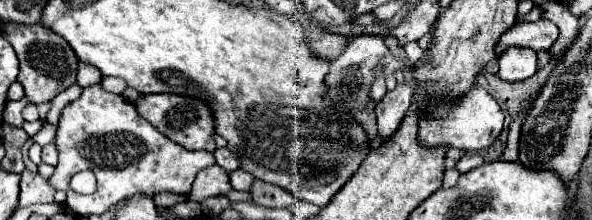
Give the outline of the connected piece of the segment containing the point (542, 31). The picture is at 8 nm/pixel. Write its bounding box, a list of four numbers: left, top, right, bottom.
[495,19,559,61]

